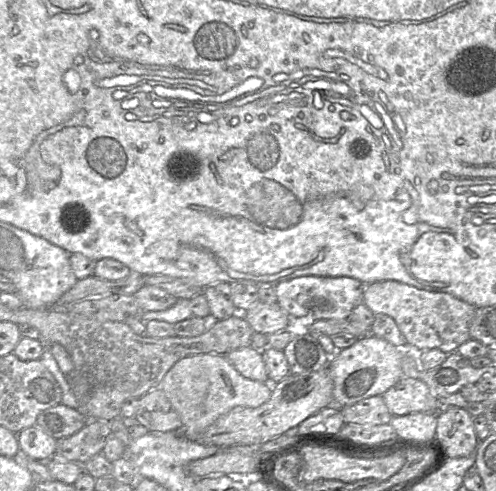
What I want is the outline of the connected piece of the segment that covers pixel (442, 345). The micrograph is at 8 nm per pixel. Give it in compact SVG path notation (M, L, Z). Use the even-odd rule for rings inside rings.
M396 280L366 284L363 303L374 313L391 317L406 342L420 350L433 348L450 354L470 339L469 327L475 307L449 293L419 289Z

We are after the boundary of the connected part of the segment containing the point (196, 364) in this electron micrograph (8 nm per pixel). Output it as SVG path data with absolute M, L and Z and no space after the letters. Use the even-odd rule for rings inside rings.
M214 353L196 354L178 360L156 388L165 393L179 415L182 422L179 433L195 442L199 442L203 431L218 417L234 407L255 408L268 401L272 395L270 382L263 383L244 377L226 355Z

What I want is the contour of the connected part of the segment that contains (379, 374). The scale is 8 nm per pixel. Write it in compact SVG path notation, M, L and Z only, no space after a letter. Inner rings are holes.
M368 334L358 338L350 347L342 349L334 358L330 359L327 367L333 381L333 399L327 406L341 411L344 406L355 404L365 398L382 395L402 378L402 349L375 335Z

